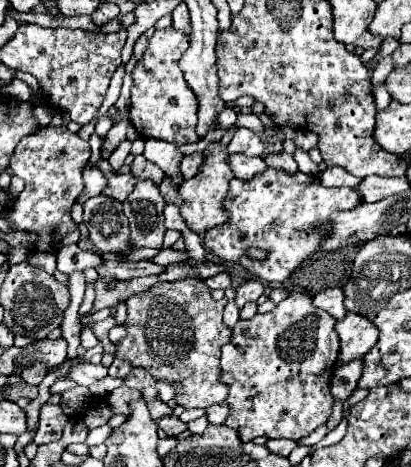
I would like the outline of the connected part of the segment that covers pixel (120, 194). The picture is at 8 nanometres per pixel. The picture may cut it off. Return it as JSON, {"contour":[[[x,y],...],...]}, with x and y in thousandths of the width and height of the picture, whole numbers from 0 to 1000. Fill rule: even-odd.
{"contour":[[[253,368],[258,385],[263,385],[263,398],[248,407],[258,420],[268,424],[282,424],[282,428],[302,428],[311,424],[311,415],[326,407],[326,394],[331,394],[331,381],[321,373],[273,373],[273,368]]]}

